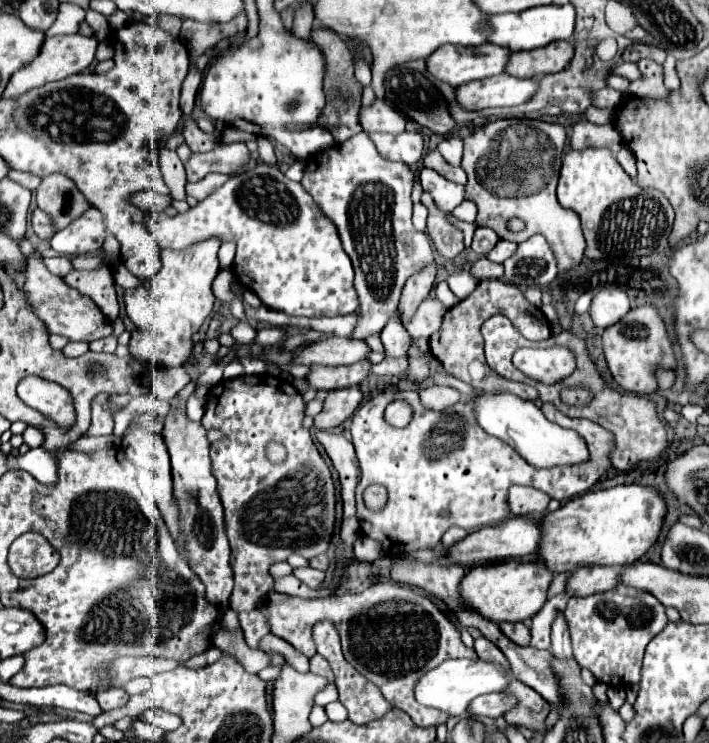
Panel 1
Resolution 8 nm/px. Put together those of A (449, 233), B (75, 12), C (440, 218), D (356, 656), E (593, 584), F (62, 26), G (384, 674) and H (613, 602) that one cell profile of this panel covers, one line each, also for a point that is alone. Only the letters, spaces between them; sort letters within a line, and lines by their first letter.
A C
B F
D G
E
H

